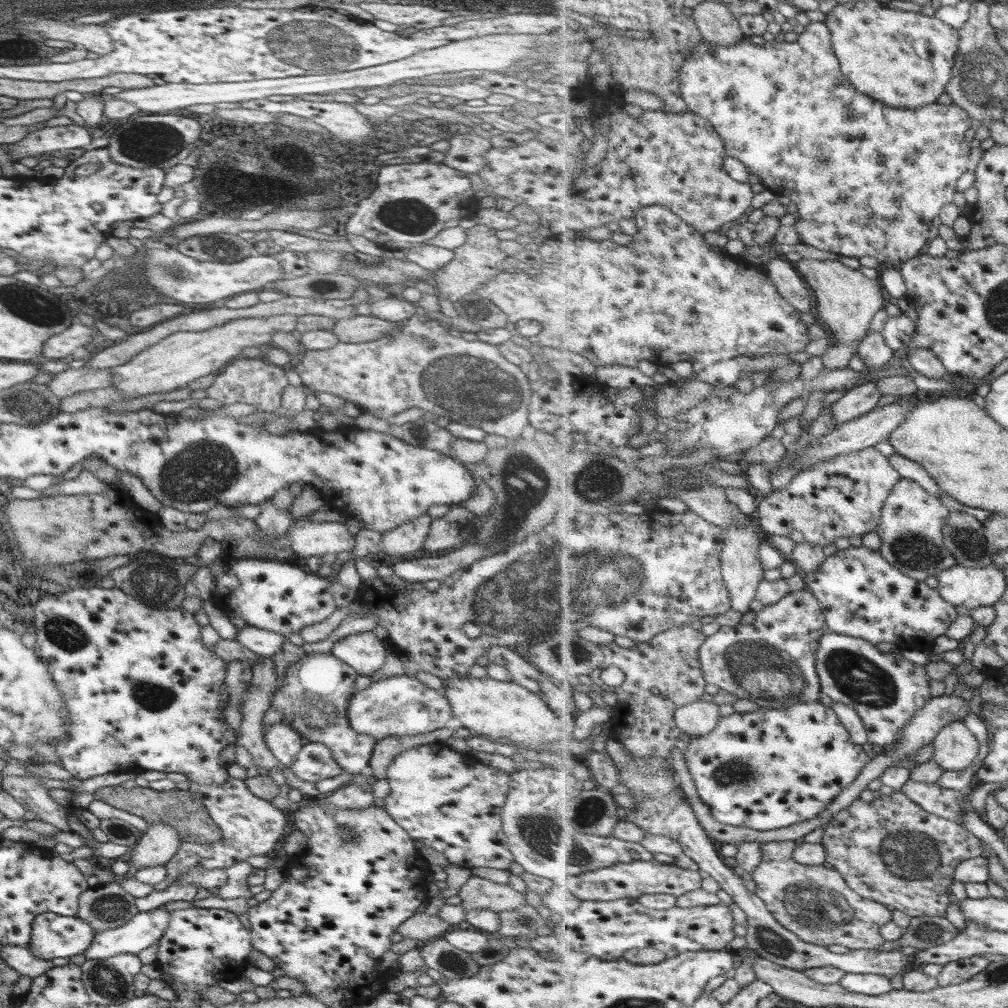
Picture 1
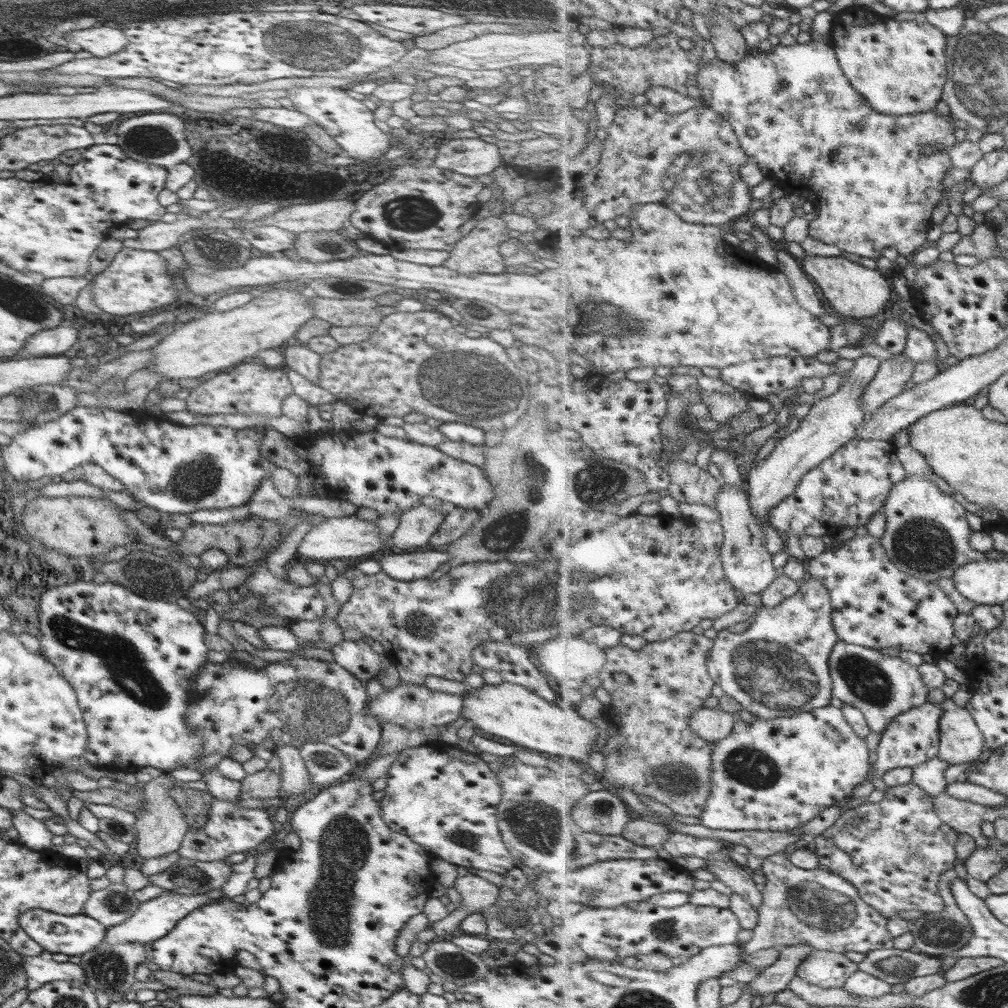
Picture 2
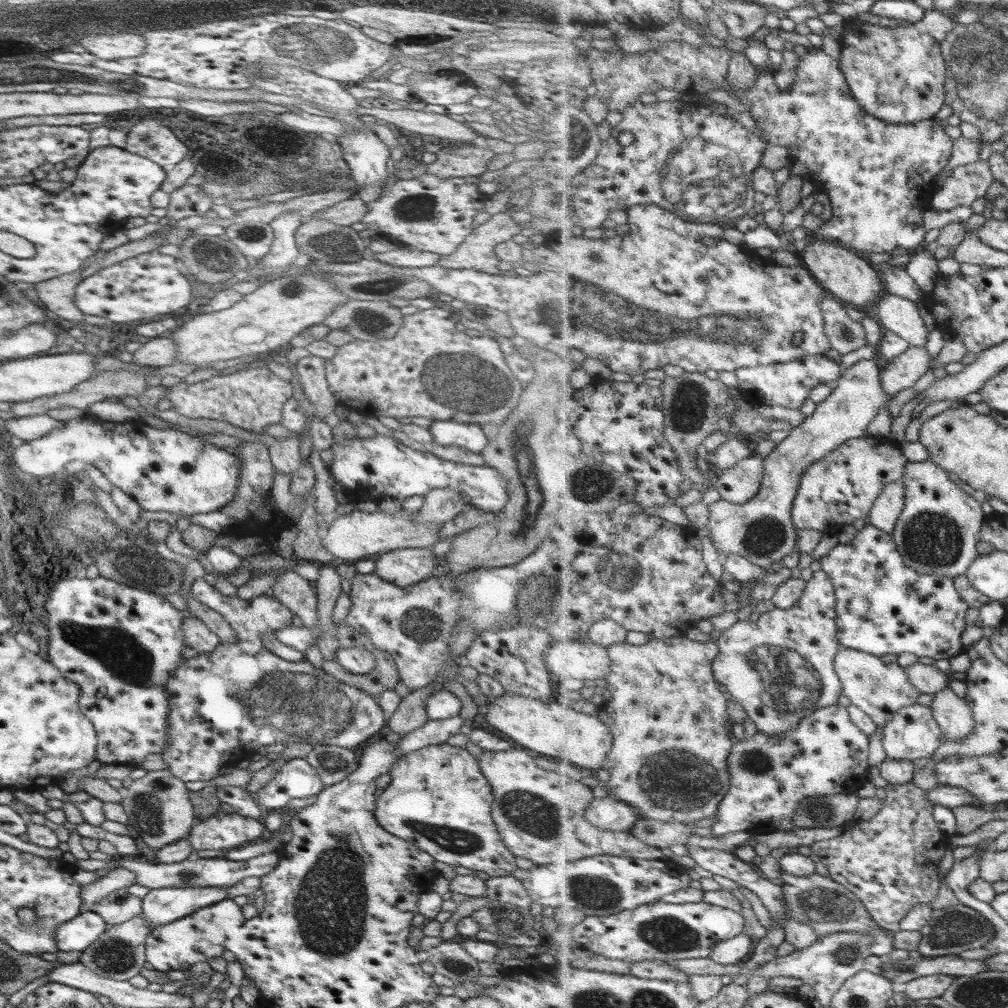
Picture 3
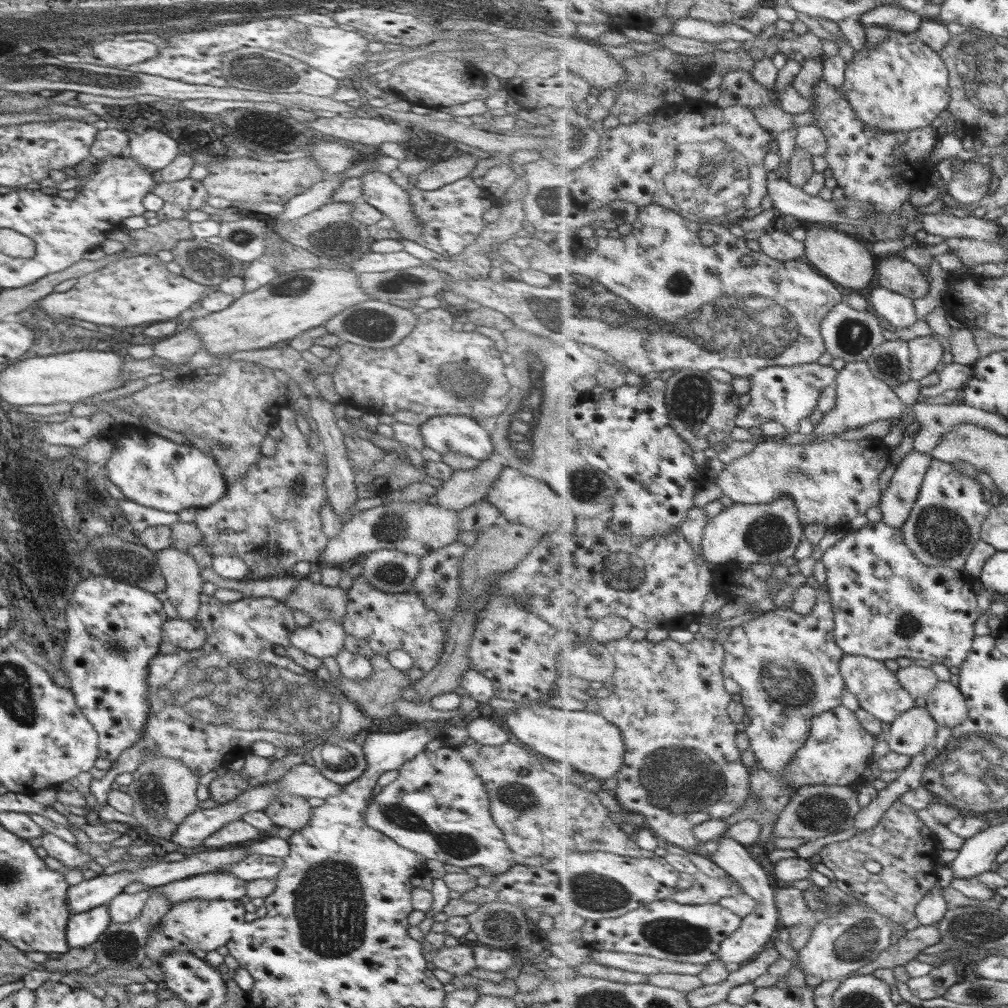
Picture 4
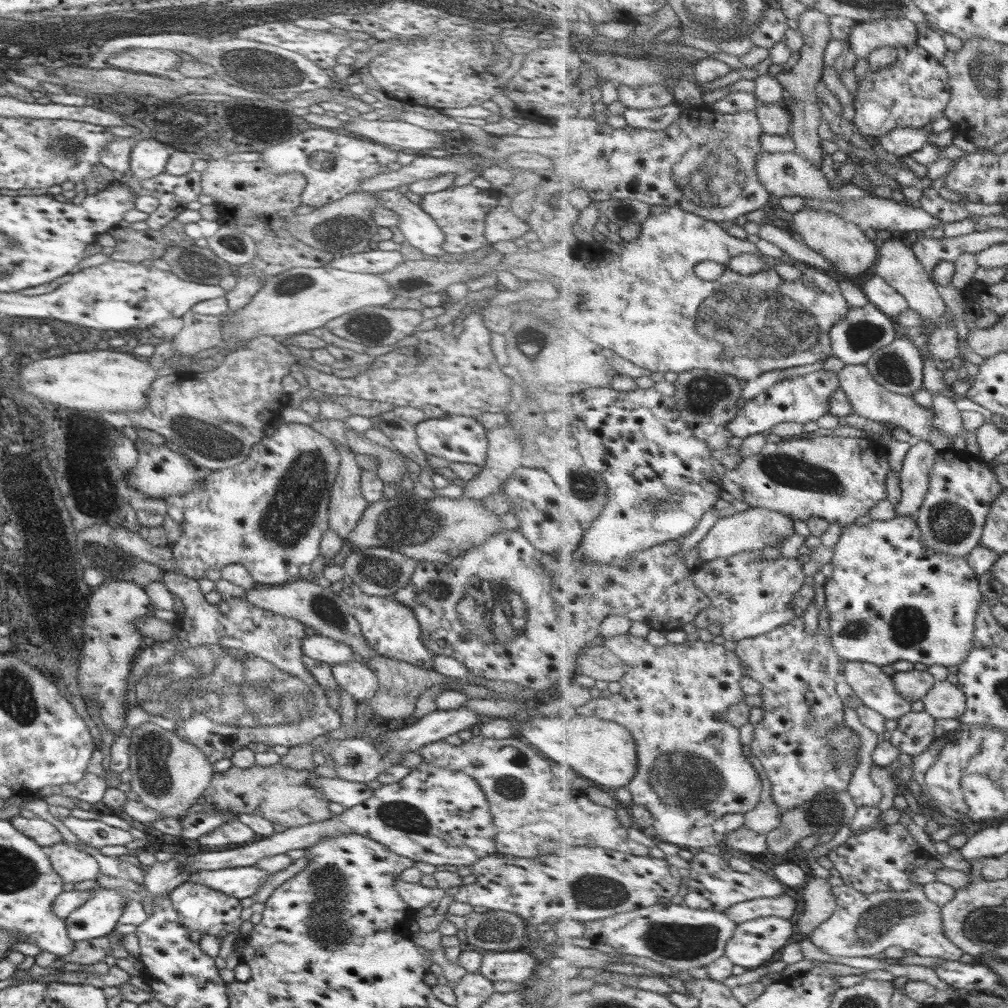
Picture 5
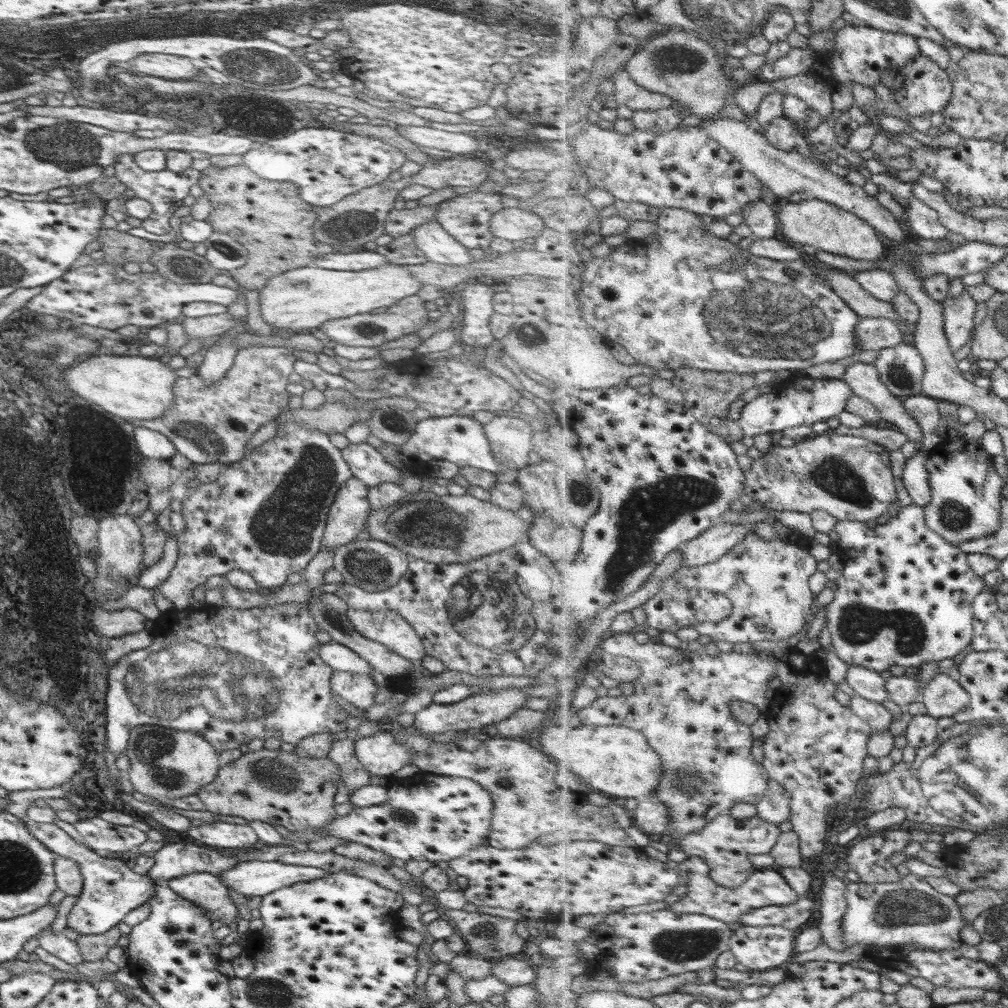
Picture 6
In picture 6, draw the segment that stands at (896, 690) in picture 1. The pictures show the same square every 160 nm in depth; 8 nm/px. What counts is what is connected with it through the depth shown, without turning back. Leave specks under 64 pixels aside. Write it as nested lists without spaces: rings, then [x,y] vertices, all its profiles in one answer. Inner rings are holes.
[[[849,666],[846,682],[852,687],[855,694],[867,698],[867,700],[881,703],[890,699],[885,678],[875,669],[862,668],[861,666]]]

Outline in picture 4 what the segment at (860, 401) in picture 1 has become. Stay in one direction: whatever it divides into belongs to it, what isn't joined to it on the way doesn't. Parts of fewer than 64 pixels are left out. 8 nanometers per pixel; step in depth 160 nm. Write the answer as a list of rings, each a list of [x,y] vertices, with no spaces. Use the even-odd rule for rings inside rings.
[[[933,335],[918,336],[908,341],[911,351],[912,378],[923,380],[925,376],[938,372],[943,360],[943,346]]]

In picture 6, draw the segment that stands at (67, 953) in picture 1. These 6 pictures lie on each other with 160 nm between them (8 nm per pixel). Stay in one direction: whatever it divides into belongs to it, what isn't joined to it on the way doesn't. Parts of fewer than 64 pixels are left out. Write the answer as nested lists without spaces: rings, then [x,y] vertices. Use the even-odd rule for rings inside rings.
[[[25,820],[24,825],[47,850],[75,862],[79,873],[81,873],[82,891],[66,916],[66,928],[71,928],[79,935],[103,936],[105,931],[121,922],[128,912],[145,904],[154,895],[155,882],[147,878],[146,875],[131,872],[125,865],[125,858],[121,859],[119,856],[101,857],[84,844],[69,838],[54,823],[41,824]]]

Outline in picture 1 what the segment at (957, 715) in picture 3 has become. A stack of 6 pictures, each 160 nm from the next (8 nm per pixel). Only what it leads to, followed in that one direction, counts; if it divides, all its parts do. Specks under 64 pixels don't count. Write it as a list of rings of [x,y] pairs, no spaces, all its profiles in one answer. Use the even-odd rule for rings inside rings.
[[[962,721],[949,723],[935,737],[932,759],[941,769],[968,769],[977,760],[979,740]]]

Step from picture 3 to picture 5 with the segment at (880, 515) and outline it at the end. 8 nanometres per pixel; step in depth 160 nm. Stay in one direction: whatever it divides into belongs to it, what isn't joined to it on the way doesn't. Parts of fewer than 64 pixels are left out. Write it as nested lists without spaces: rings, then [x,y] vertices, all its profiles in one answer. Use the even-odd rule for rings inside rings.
[[[917,440],[907,451],[899,471],[901,499],[895,514],[916,519],[930,487],[930,474],[936,458],[941,455],[927,441]]]

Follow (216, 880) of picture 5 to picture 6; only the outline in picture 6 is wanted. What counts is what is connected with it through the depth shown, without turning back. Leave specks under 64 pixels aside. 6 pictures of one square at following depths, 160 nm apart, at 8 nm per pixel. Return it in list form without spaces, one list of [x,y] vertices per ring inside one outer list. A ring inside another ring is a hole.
[[[243,861],[235,864],[233,867],[225,870],[221,875],[217,875],[226,888],[231,888],[235,892],[240,892],[244,897],[263,896],[268,892],[281,889],[287,885],[295,884],[295,882],[307,882],[307,880],[315,880],[315,878],[325,877],[325,870],[314,868],[311,866],[293,866],[292,864],[283,864],[277,861]]]

